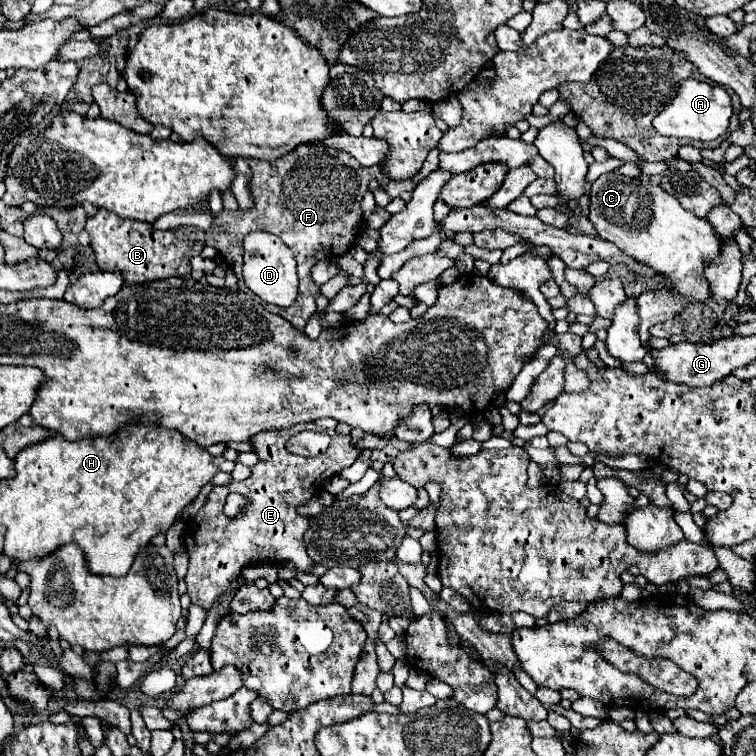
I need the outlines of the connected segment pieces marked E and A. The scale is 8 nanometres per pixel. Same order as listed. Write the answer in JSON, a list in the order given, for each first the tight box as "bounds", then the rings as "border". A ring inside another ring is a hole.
[{"bounds":[184,430,362,610],"border":[[[284,430],[258,432],[254,438],[250,438],[250,444],[258,456],[258,464],[252,468],[252,474],[242,482],[230,482],[228,486],[214,488],[208,494],[204,508],[188,522],[184,544],[190,554],[186,584],[192,604],[210,610],[218,596],[234,586],[240,570],[252,566],[254,562],[290,562],[300,572],[308,572],[314,566],[314,562],[306,554],[306,546],[302,540],[308,528],[308,518],[300,516],[296,508],[308,502],[316,494],[316,486],[320,486],[326,478],[336,476],[344,468],[354,464],[362,450],[352,444],[350,436],[340,436],[332,432],[332,442],[326,454],[318,458],[298,458],[284,448],[288,438],[290,434],[286,434]],[[230,492],[240,492],[250,500],[242,516],[236,520],[228,520],[222,512],[226,496]]]},{"bounds":[654,80,732,140],"border":[[[684,80],[676,98],[654,118],[654,128],[664,136],[694,138],[694,140],[714,140],[728,130],[728,120],[732,116],[732,104],[728,92],[718,84],[708,84],[700,80]]]}]

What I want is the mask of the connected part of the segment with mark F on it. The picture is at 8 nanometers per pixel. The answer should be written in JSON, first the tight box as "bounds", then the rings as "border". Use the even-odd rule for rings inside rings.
{"bounds":[206,144,388,330],"border":[[[300,144],[300,148],[294,148],[274,162],[252,158],[248,164],[252,168],[248,192],[254,206],[250,210],[224,208],[218,216],[212,214],[212,226],[206,230],[206,246],[218,250],[240,280],[244,236],[252,230],[264,230],[280,236],[282,242],[294,252],[300,278],[296,302],[290,306],[290,310],[280,310],[280,316],[286,318],[296,330],[304,330],[308,318],[316,312],[316,296],[320,294],[320,288],[310,280],[310,268],[318,260],[338,258],[350,250],[362,226],[360,200],[368,190],[368,182],[376,178],[380,186],[386,186],[388,178],[382,174],[380,166],[366,168],[348,154],[316,144]]]}

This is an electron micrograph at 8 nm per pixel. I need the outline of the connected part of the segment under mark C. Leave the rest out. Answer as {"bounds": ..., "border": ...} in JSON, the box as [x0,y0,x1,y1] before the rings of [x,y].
{"bounds":[588,172,722,350],"border":[[[610,172],[610,174],[600,176],[592,184],[588,194],[590,194],[590,214],[588,214],[588,218],[594,224],[598,236],[612,242],[612,244],[616,244],[622,252],[626,252],[628,256],[640,260],[644,266],[652,268],[656,274],[666,278],[666,284],[668,284],[666,288],[644,292],[636,300],[638,316],[640,316],[638,334],[640,334],[640,340],[642,340],[644,348],[652,350],[650,344],[648,344],[650,326],[660,324],[660,322],[670,320],[670,318],[676,318],[676,314],[682,312],[688,302],[704,302],[710,296],[708,282],[706,282],[706,278],[702,274],[702,268],[704,268],[702,258],[712,258],[714,260],[720,254],[720,248],[722,248],[720,236],[714,232],[714,228],[710,226],[708,220],[696,218],[692,212],[684,210],[678,204],[678,200],[672,198],[666,190],[662,190],[658,184],[652,184],[648,180],[642,180],[642,178],[628,178],[628,176]]]}

